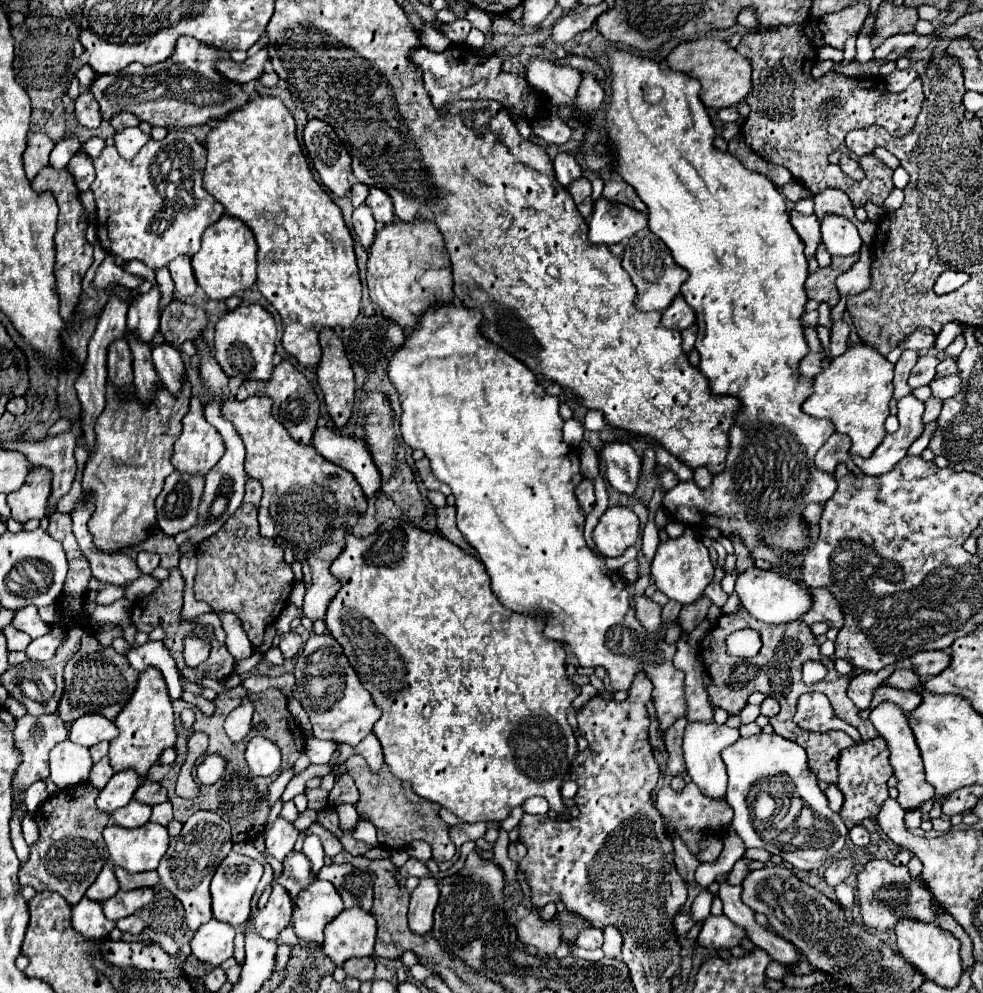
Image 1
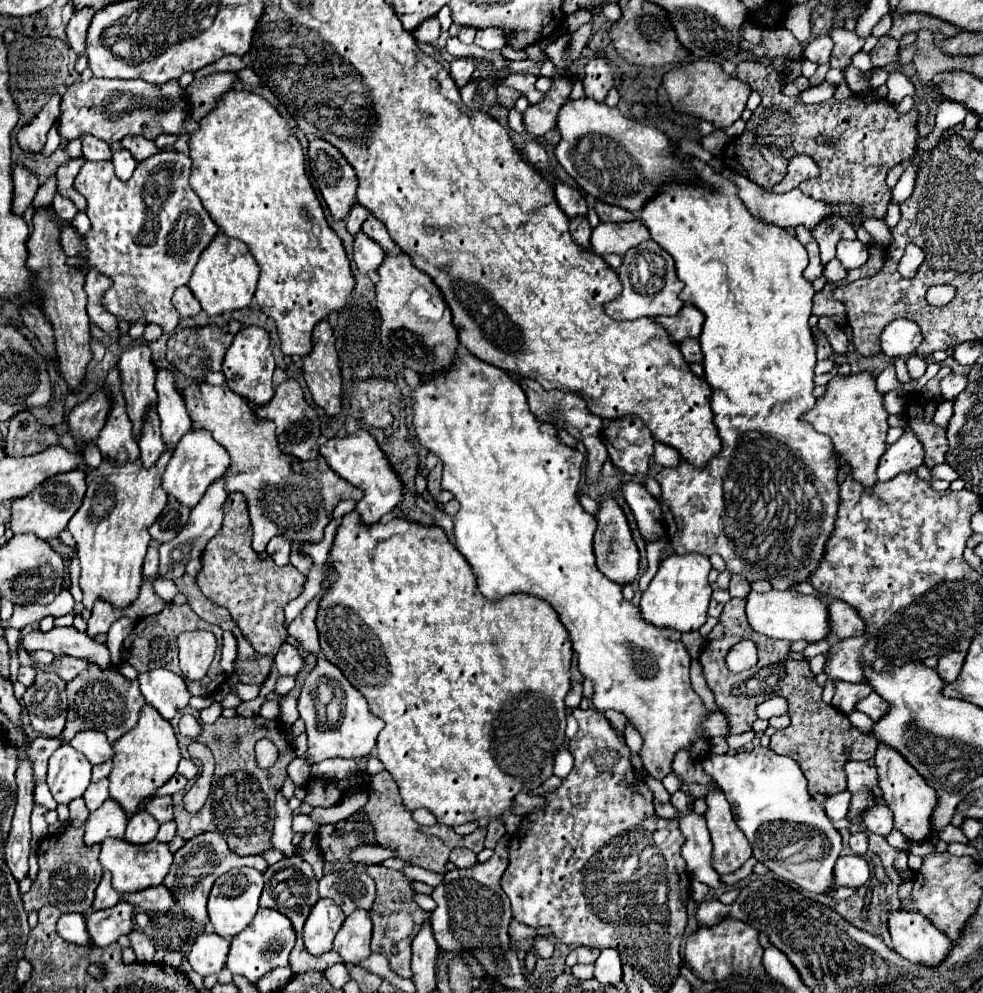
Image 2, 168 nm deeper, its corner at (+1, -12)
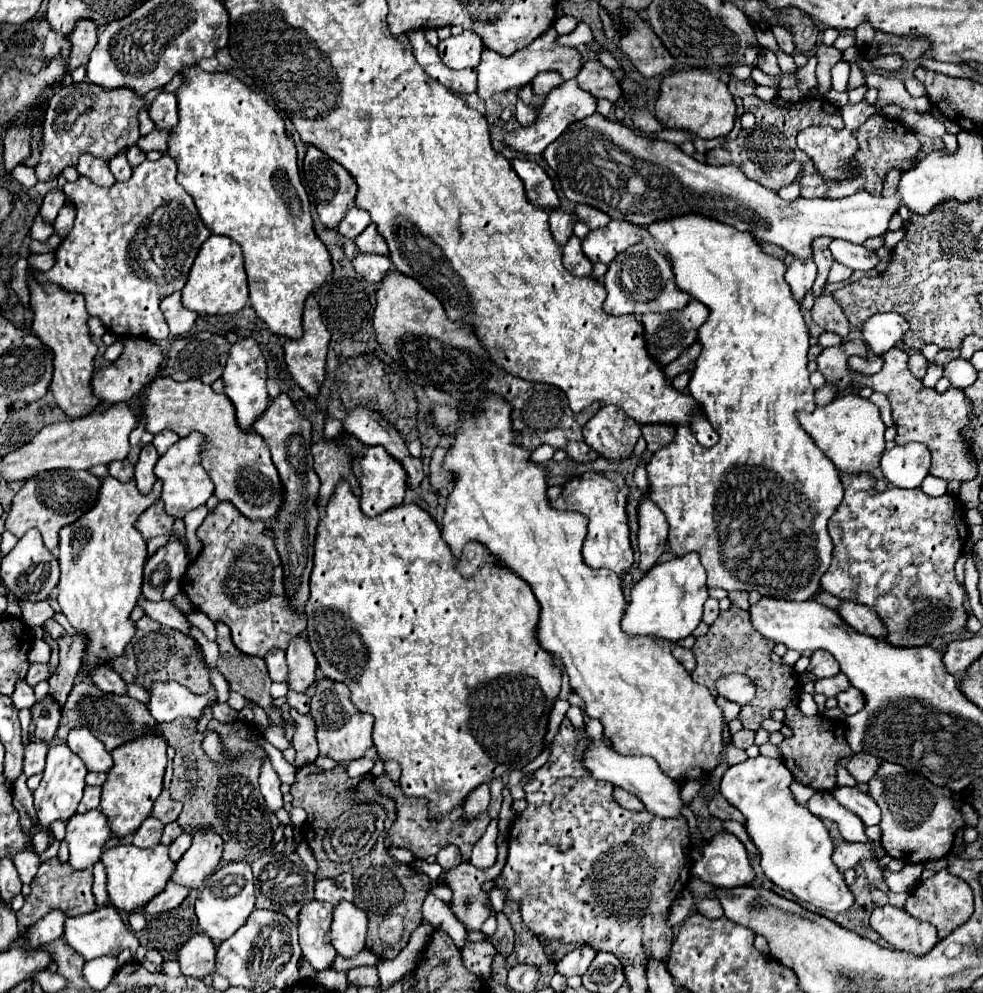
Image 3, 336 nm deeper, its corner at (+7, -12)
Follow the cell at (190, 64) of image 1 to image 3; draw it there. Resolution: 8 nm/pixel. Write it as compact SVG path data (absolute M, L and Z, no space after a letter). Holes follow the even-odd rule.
M72 84L60 88L50 100L42 122L42 156L36 166L38 180L50 180L62 172L62 168L76 164L82 152L110 160L120 150L140 140L140 110L144 98L132 88L100 88L98 84Z

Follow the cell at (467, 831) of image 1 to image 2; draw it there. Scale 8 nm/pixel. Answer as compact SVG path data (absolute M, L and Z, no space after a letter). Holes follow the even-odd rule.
M454 848L450 852L450 862L456 864L456 868L468 868L476 864L476 854L468 848Z

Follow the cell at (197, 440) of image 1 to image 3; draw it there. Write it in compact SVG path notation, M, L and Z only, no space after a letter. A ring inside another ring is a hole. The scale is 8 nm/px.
M192 432L186 438L180 438L164 456L160 456L156 464L156 476L164 482L162 490L162 500L166 504L166 512L174 518L184 518L190 510L198 508L200 504L206 504L206 500L214 492L214 484L208 476L208 472L202 468L202 448L204 446L204 436L200 432Z

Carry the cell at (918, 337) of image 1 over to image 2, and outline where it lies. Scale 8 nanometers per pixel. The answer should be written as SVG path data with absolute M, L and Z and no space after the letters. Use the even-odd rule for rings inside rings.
M906 318L892 320L890 324L886 324L884 332L880 334L882 352L890 358L914 354L914 350L918 348L920 342L922 342L922 334L920 334L918 324L914 324L912 320L906 320Z

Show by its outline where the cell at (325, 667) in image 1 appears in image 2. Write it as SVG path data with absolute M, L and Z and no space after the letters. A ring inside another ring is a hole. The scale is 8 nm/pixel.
M318 658L312 672L306 674L298 712L306 724L308 750L306 760L322 762L328 758L362 758L372 752L384 722L370 714L366 698L344 678L344 674L324 658Z

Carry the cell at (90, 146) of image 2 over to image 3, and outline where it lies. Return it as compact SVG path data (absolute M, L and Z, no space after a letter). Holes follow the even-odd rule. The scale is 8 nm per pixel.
M88 152L80 156L80 160L78 160L78 172L82 176L92 178L100 186L112 186L112 182L114 182L114 176L112 176L112 172L108 168L108 162L100 160L100 158L96 158L96 156L88 154Z

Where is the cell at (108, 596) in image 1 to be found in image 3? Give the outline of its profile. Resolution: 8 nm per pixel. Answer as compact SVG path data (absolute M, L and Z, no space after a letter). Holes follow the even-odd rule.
M100 664L100 666L92 668L92 672L88 672L88 676L104 692L126 694L126 682L108 664Z

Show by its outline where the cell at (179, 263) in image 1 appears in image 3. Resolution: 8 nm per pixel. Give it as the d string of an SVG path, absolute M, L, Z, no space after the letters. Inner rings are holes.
M174 292L172 296L168 296L162 304L160 304L166 320L168 320L168 326L170 326L170 334L172 336L178 336L178 334L186 334L194 320L196 320L196 312L188 310L184 304L182 304L182 298L180 298L180 292Z

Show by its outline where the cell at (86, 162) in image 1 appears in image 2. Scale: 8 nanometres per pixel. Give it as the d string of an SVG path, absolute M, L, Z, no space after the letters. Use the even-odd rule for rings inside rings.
M60 194L54 196L52 208L54 208L54 212L56 212L60 218L64 218L64 220L72 220L72 218L76 216L76 212L78 212L78 208L74 206L74 202L72 202L70 198L60 196Z

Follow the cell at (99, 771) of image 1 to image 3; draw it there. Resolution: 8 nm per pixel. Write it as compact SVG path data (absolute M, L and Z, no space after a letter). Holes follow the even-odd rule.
M86 786L84 796L78 804L78 812L88 812L100 806L100 786Z

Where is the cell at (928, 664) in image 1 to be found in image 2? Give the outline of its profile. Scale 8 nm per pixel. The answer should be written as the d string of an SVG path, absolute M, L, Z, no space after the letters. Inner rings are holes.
M950 652L950 654L942 656L938 666L936 666L940 678L944 682L954 682L958 678L958 674L960 674L964 658L966 658L966 652Z

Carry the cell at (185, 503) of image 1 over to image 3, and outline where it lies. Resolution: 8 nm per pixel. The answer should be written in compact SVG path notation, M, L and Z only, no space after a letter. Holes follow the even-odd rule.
M158 500L156 504L152 504L142 516L140 522L136 522L136 528L140 530L140 534L150 540L154 536L168 536L174 528L174 518L166 514L164 510L164 502Z

